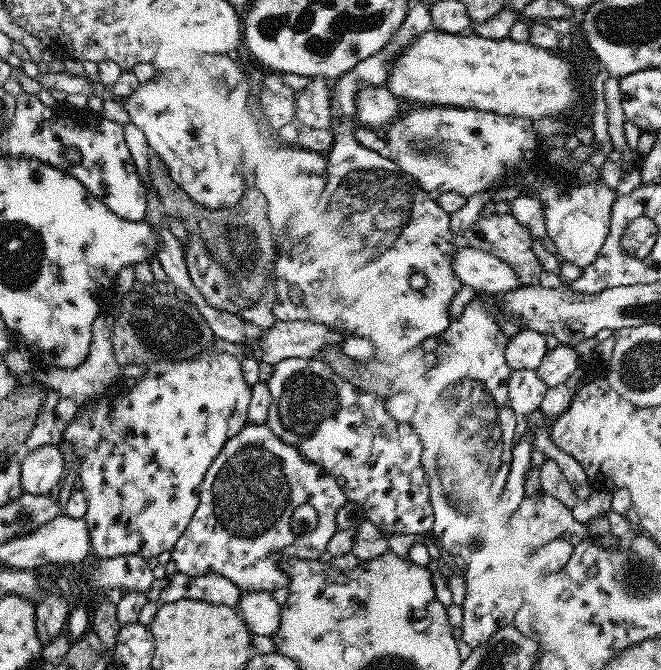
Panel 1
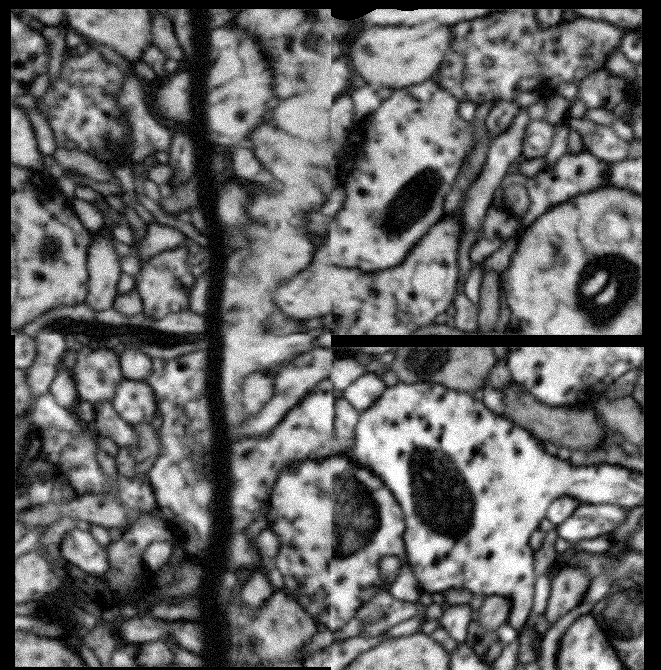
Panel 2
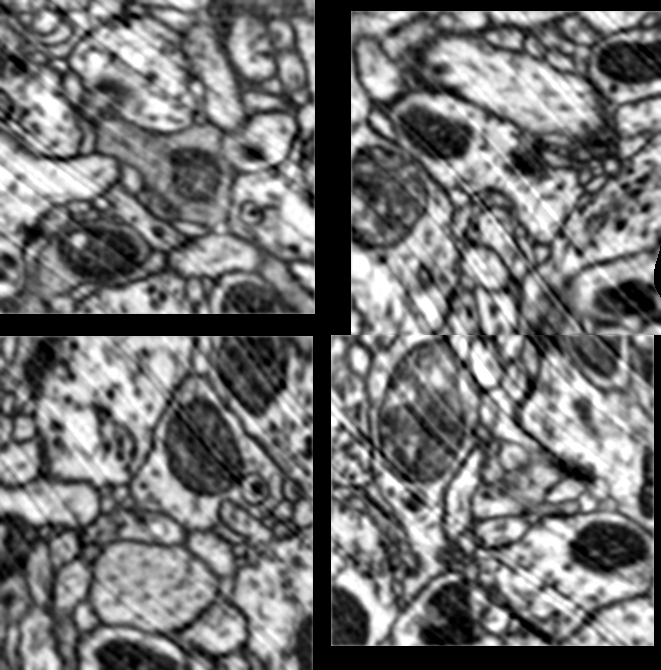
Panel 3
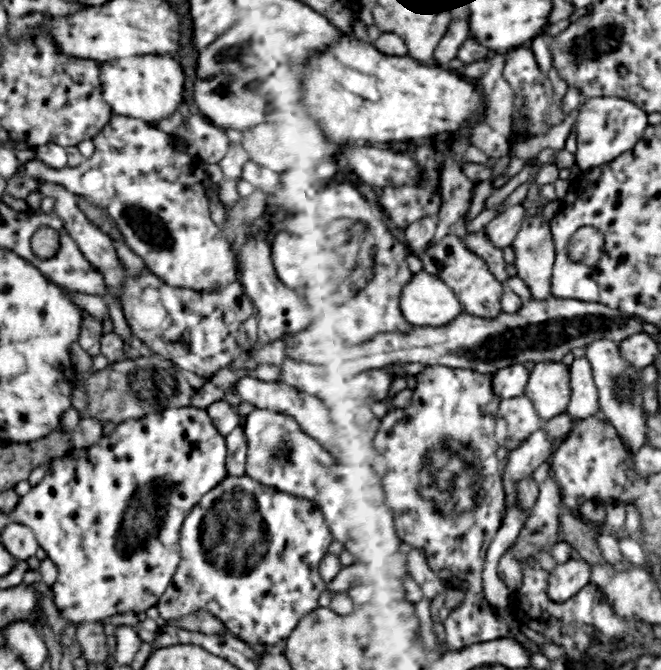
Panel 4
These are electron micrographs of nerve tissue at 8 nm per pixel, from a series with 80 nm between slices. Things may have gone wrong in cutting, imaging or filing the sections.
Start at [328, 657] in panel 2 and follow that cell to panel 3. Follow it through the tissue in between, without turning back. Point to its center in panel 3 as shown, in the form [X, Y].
[213, 549]

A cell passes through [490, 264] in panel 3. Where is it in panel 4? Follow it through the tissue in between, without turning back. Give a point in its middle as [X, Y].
[425, 302]

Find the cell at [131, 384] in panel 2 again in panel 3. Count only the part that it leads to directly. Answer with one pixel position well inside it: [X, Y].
[484, 361]

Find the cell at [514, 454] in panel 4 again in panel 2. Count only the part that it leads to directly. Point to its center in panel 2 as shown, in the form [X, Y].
[109, 424]

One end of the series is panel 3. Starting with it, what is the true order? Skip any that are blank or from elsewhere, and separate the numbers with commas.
3, 1, 4, 2

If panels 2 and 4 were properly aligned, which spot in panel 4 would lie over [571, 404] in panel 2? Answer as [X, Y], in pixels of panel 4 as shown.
[11, 437]

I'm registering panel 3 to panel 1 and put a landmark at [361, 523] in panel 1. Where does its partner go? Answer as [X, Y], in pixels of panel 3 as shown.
[304, 496]

